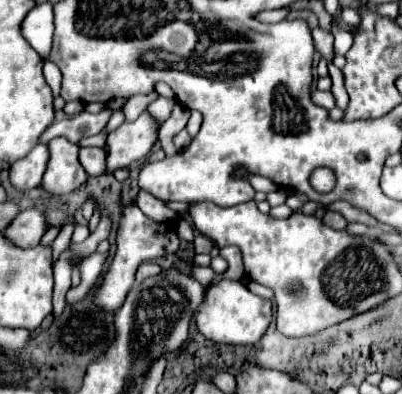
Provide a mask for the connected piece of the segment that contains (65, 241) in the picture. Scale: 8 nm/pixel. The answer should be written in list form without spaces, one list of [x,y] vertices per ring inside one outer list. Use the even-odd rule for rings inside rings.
[[[67,223],[63,229],[61,229],[61,233],[57,235],[57,239],[53,241],[53,257],[57,259],[59,255],[61,255],[61,251],[71,243],[71,235],[73,235],[73,229],[75,229],[75,223]]]

